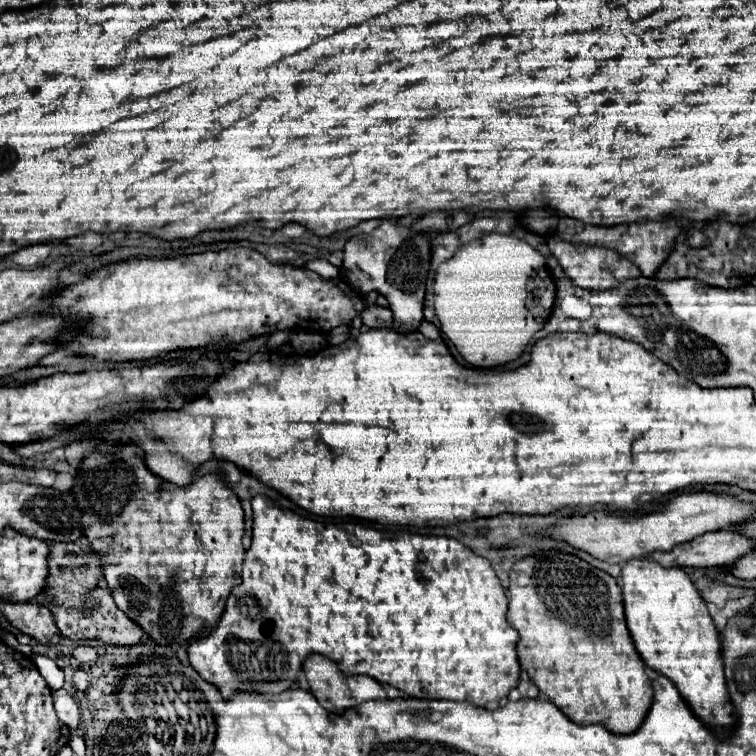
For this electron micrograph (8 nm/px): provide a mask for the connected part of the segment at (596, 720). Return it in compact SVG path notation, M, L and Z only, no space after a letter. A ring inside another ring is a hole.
M546 552L518 560L510 572L508 622L518 630L518 660L538 690L576 724L602 724L612 734L630 734L640 728L652 706L652 680L626 628L622 588L618 582L566 552Z

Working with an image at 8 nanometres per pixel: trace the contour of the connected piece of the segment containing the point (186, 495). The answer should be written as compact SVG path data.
M126 444L118 446L116 454L96 452L84 458L72 494L84 512L84 536L104 562L104 578L116 606L156 644L176 652L220 622L232 588L242 580L244 562L244 512L224 480L208 474L180 488L154 476L146 468L140 448Z

